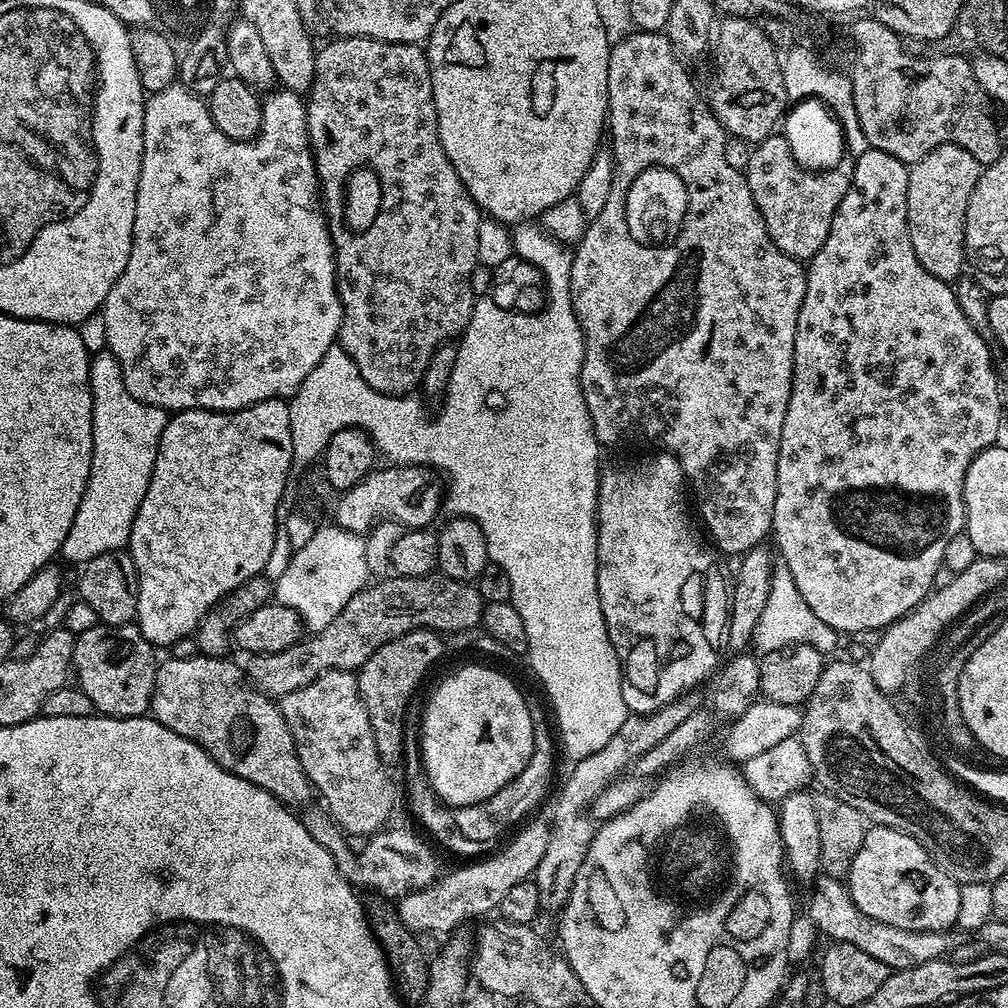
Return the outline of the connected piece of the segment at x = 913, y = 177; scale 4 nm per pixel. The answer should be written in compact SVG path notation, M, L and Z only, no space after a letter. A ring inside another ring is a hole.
M943 144L930 154L926 154L918 163L911 165L908 170L908 189L906 190L906 210L908 211L908 233L910 246L914 246L914 254L918 262L934 278L956 282L961 279L964 264L966 268L966 253L964 250L964 223L966 222L966 206L970 202L970 194L974 186L978 186L978 178L982 165L962 146Z

